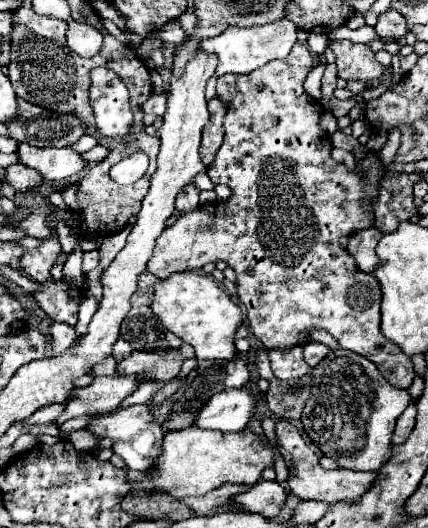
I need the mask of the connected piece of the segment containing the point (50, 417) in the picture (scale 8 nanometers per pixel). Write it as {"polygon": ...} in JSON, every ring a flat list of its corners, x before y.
{"polygon":[[46,405,46,407,40,407,36,413,32,413,28,419,20,421,24,427,32,427,32,425,56,425,56,419,60,417,64,405]]}

